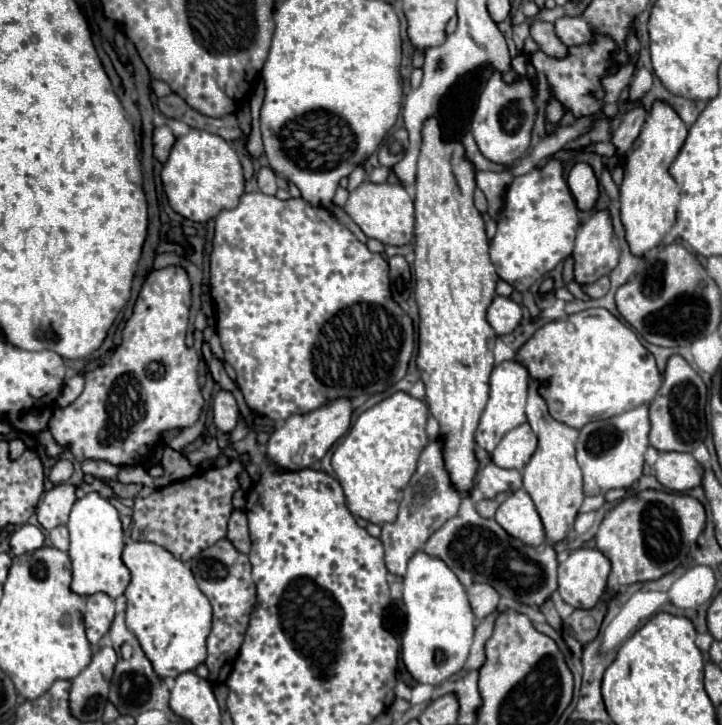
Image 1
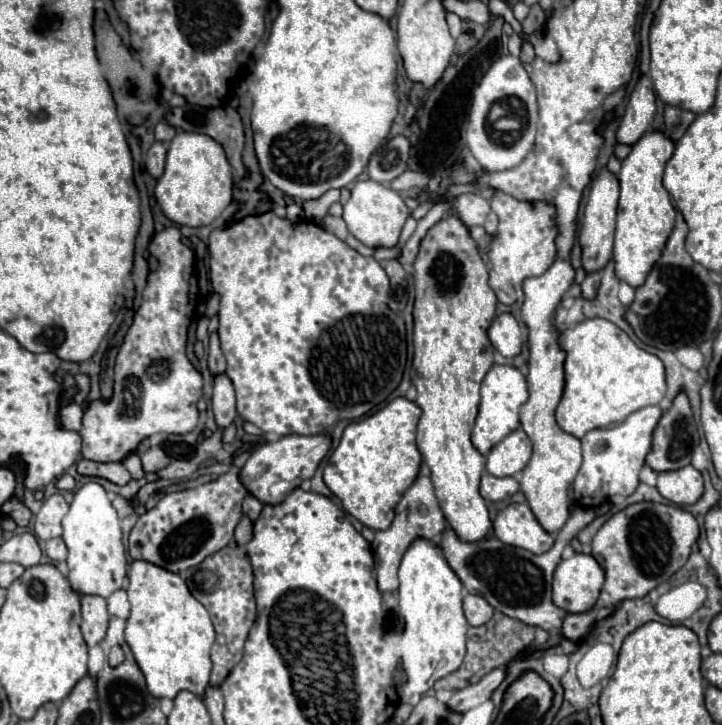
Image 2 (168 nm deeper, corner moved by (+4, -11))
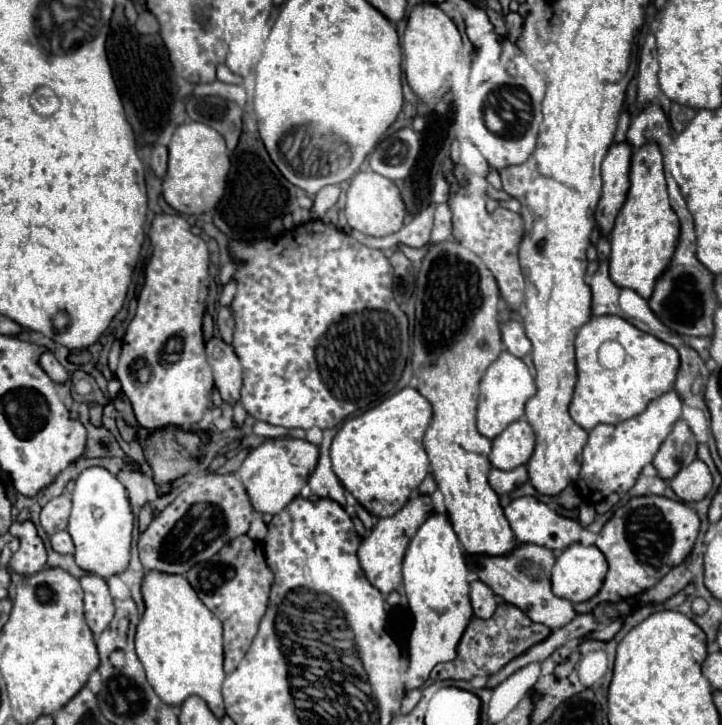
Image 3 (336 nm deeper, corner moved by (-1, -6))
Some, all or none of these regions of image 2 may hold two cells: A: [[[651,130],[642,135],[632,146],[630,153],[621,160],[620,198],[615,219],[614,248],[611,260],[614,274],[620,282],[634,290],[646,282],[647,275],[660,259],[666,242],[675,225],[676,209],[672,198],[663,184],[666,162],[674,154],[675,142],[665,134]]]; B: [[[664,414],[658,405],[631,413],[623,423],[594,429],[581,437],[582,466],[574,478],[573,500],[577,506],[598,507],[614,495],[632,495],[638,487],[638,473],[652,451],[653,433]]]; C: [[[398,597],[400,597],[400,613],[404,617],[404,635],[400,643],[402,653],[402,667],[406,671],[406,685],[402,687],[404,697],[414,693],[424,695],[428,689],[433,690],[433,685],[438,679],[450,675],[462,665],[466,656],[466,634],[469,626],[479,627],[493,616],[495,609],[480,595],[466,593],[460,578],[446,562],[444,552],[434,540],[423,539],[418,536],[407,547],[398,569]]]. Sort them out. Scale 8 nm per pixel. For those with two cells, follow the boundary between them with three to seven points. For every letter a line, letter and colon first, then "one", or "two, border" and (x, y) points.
A: one
B: one
C: two, border (466, 593), (462, 597), (462, 610), (469, 625)

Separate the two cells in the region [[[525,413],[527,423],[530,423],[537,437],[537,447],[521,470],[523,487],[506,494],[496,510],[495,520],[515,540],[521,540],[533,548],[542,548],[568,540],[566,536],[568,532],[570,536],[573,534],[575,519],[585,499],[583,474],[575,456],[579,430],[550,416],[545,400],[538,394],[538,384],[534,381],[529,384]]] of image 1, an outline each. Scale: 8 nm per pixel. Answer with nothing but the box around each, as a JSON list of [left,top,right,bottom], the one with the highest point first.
[[521,381,585,545],[495,487,545,548]]

